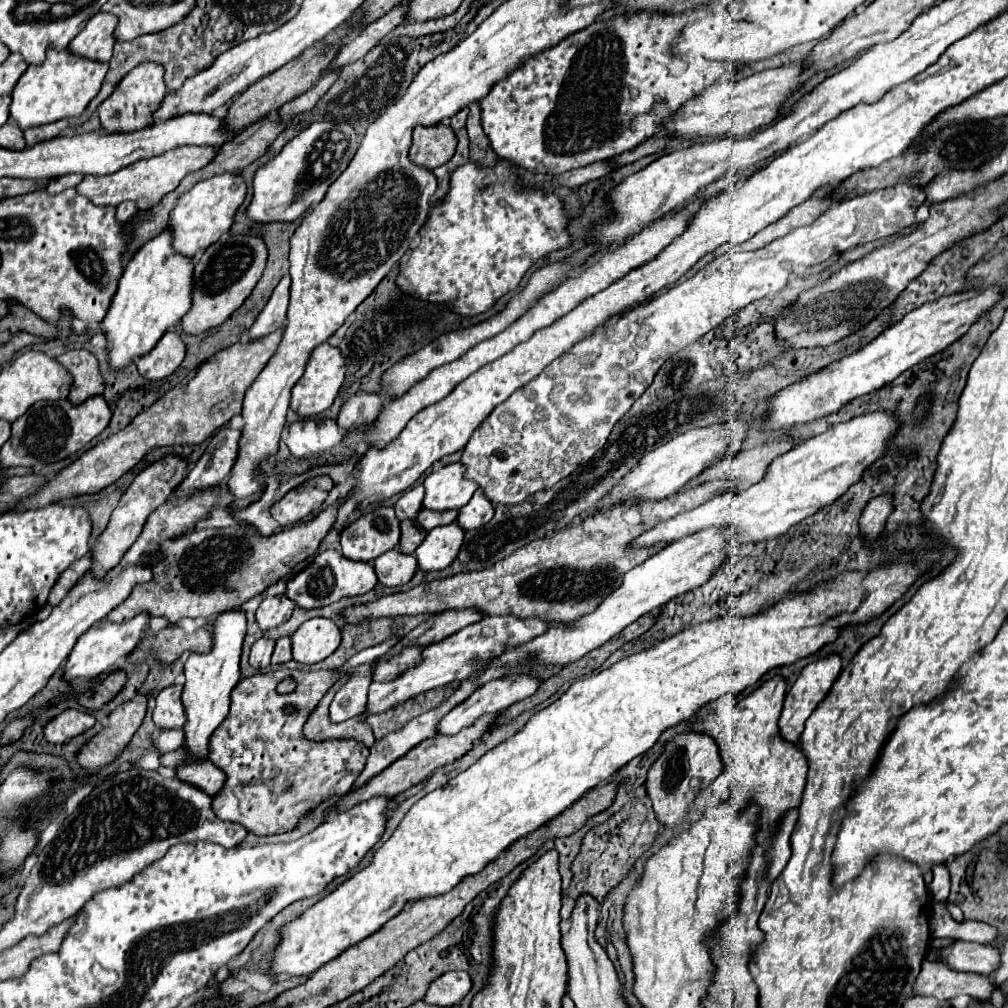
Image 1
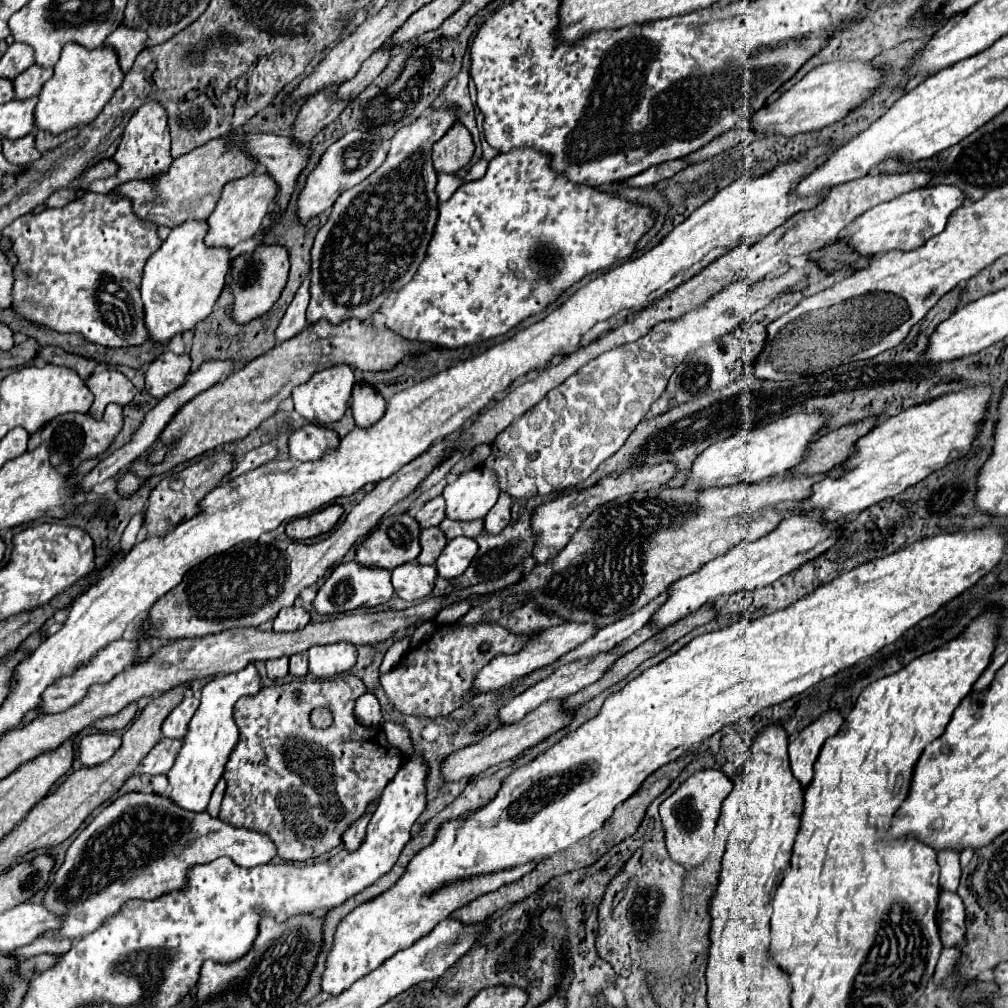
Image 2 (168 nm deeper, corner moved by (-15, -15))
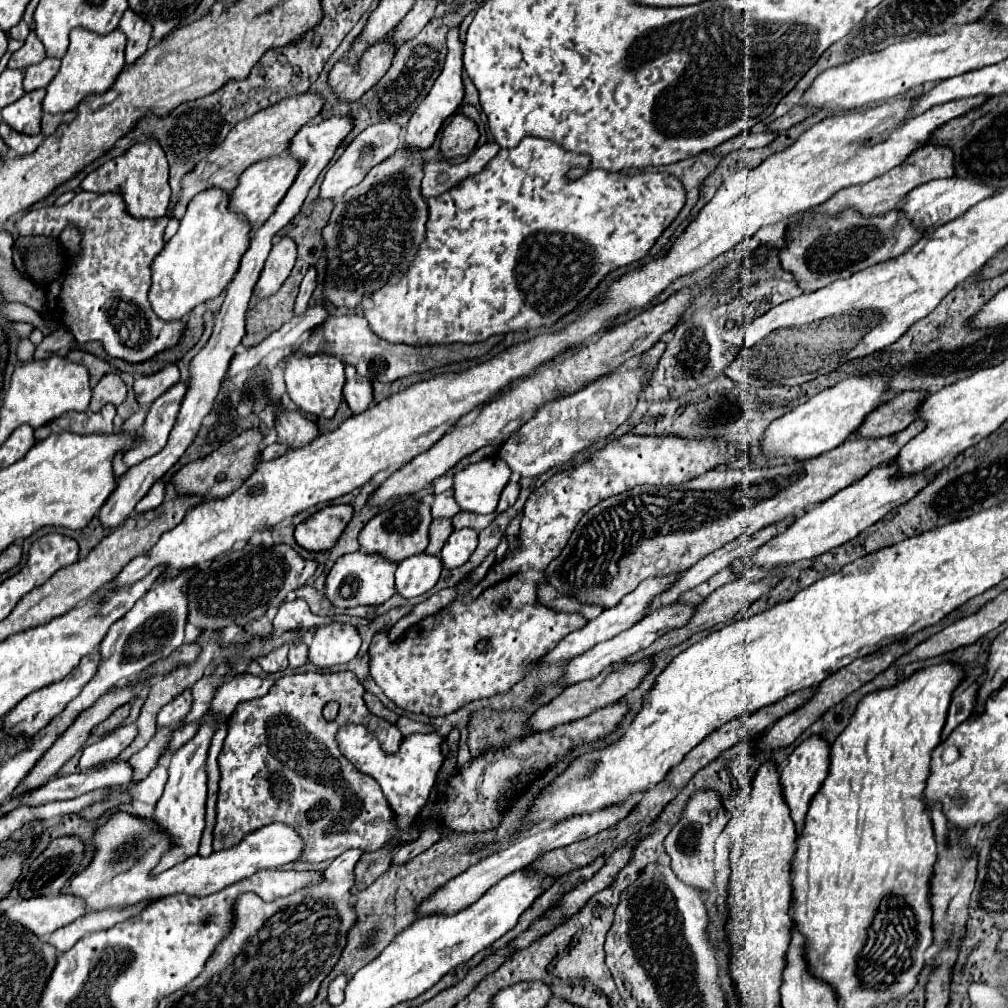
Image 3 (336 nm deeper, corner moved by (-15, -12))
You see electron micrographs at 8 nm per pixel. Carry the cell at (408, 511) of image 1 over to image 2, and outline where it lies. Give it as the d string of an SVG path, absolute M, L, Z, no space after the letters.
M434 497L430 499L416 515L414 519L420 523L420 529L428 529L428 527L436 527L440 525L440 521L444 519L444 499L442 497Z

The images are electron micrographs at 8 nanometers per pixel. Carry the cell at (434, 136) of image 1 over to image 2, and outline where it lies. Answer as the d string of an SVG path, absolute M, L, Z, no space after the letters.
M454 123L448 133L434 143L432 163L436 171L456 175L474 155L474 143L468 129L462 123Z

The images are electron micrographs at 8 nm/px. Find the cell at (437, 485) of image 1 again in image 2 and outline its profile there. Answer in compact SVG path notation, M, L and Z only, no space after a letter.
M484 469L462 473L454 483L446 485L446 517L454 521L474 521L484 519L500 495L496 477L492 471Z

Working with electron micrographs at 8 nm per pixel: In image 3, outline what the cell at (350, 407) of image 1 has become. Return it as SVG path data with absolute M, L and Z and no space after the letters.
M346 366L346 384L344 384L344 400L348 402L354 414L364 412L372 404L372 384L368 378L358 376L356 368Z

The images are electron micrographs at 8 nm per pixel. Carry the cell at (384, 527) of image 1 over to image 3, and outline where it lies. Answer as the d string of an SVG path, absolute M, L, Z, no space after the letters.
M404 498L400 502L396 502L394 506L382 510L380 514L376 514L360 532L360 550L366 554L380 554L388 560L400 562L408 556L420 554L426 550L428 546L428 526L432 522L430 516L430 506L424 502L410 498Z

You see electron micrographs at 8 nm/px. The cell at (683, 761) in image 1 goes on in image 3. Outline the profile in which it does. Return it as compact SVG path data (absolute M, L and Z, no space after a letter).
M712 790L708 792L696 792L692 800L688 802L682 820L676 824L676 828L668 834L664 840L666 852L672 860L672 870L676 878L680 878L684 884L698 888L698 890L712 890L714 888L714 842L718 834L728 824L728 814L720 802L720 796Z

